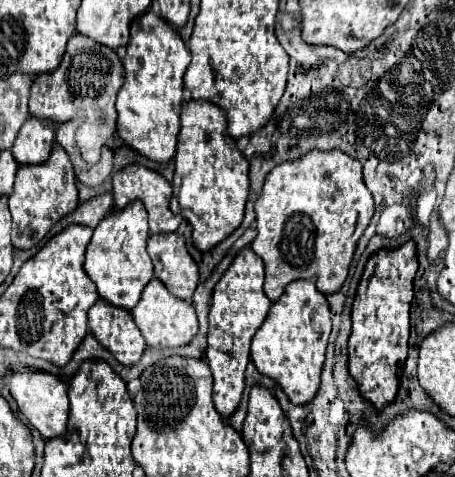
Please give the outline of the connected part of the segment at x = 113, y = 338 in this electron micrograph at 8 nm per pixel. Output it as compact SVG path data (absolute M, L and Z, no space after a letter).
M100 298L88 310L88 324L96 340L110 350L120 364L134 366L140 360L146 342L140 330L134 326L132 314L128 310L112 306Z

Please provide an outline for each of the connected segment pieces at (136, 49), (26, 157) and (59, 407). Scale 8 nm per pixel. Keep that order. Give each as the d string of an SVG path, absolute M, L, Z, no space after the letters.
M146 12L132 22L128 54L124 58L124 86L120 88L118 136L154 162L168 162L176 152L182 110L182 76L190 64L190 50L178 32L154 12Z
M30 116L20 128L20 134L12 146L12 156L18 164L42 164L52 152L56 140L56 124Z
M38 370L16 372L12 374L12 380L10 380L10 394L16 400L18 410L42 434L44 440L58 438L66 432L70 402L68 402L68 386L62 380L58 380L48 372L38 372Z

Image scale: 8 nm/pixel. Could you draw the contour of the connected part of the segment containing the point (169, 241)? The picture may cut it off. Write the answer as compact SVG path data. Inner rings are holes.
M176 232L156 234L148 240L148 254L154 264L154 276L170 294L190 300L198 286L198 266L186 250L184 238Z

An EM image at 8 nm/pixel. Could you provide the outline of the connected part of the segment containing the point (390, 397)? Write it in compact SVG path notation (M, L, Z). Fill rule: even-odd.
M412 240L396 250L380 250L368 260L356 292L352 334L348 338L348 372L356 380L360 396L372 402L378 412L394 402L400 386L408 352L410 302L416 270L418 260Z

